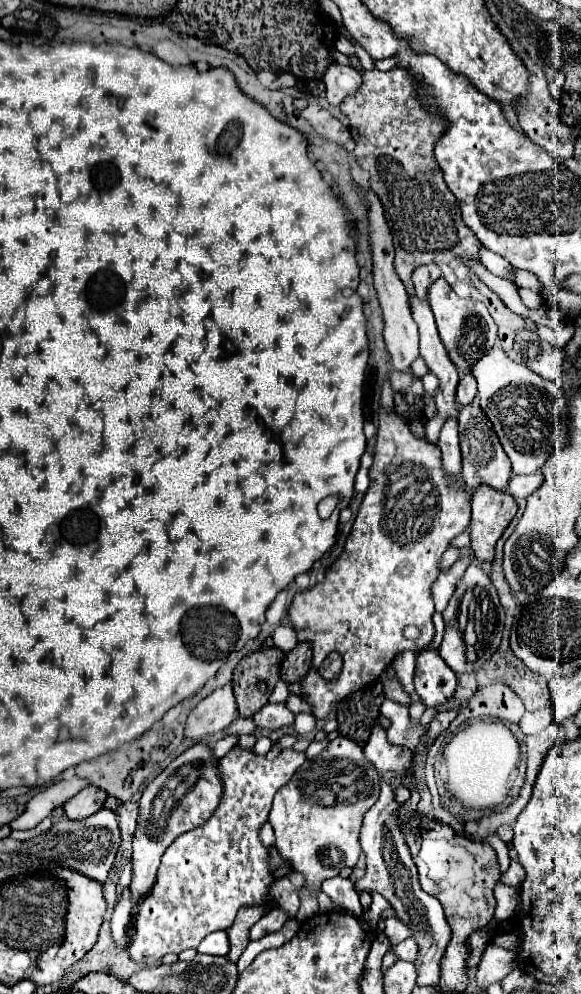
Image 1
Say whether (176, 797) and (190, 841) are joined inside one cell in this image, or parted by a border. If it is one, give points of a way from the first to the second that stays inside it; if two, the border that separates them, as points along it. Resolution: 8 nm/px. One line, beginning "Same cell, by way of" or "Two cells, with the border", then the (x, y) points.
Two cells, with the border (159, 866), (167, 848), (181, 834), (190, 832), (195, 828), (200, 828), (207, 820), (210, 820), (220, 803)

